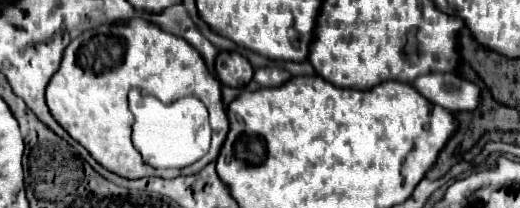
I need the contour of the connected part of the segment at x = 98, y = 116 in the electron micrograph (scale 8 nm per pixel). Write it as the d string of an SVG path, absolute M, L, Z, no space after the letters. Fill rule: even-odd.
M132 18L108 26L98 26L92 30L86 30L82 36L70 42L70 46L64 50L60 70L52 76L52 80L46 86L46 104L50 108L50 114L54 120L76 140L80 142L90 156L102 164L106 170L124 176L124 178L144 178L144 176L160 176L160 178L176 178L176 176L188 176L200 172L206 164L214 162L218 158L220 146L228 134L228 116L222 106L220 98L220 82L208 72L202 56L182 38L160 30L156 24L150 24L142 18ZM172 84L184 84L184 96L196 96L198 100L204 102L204 106L210 112L210 124L212 124L212 146L204 158L200 158L196 164L182 168L182 170L156 170L152 166L146 166L142 162L142 156L138 150L132 146L132 122L134 116L128 110L128 90L130 88L140 88L144 94L158 96L162 102L174 102L176 98L170 94Z

